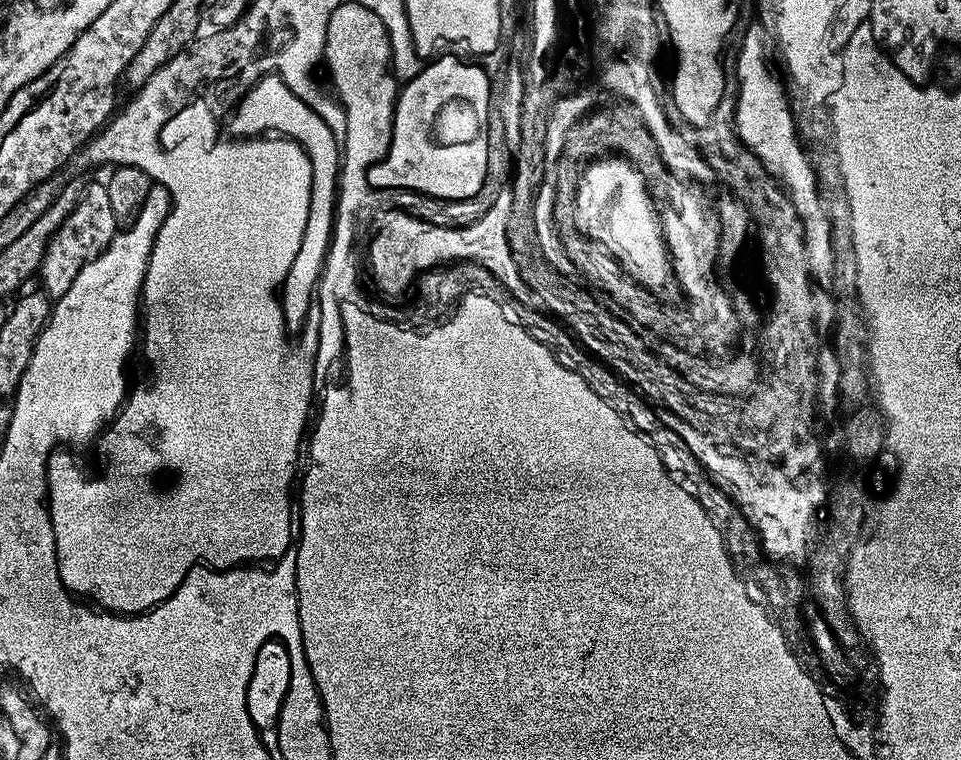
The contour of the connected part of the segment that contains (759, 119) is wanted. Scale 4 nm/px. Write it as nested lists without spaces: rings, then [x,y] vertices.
[[[756,22],[746,30],[736,59],[736,73],[740,79],[734,121],[736,134],[745,149],[755,159],[760,160],[764,164],[764,169],[777,180],[808,180],[808,176],[814,176],[815,169],[810,163],[810,156],[807,156],[800,146],[796,120],[792,117],[791,106],[788,105],[789,93],[782,80],[780,85],[779,78],[768,69],[768,52],[764,49],[764,28],[760,24]]]

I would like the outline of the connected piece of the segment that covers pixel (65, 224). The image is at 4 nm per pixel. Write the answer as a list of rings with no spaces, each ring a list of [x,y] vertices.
[[[107,183],[92,184],[80,193],[80,201],[74,210],[62,222],[62,226],[53,234],[48,249],[44,251],[44,259],[40,262],[38,280],[41,280],[43,291],[49,297],[59,298],[74,286],[74,278],[98,254],[102,254],[110,242],[116,237],[118,221],[114,218],[114,209],[110,206],[110,194]]]

